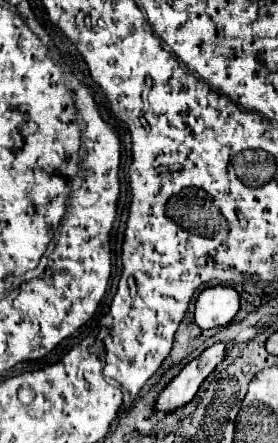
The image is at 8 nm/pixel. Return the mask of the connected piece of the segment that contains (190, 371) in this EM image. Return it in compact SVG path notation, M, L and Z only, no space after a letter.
M214 344L206 348L198 358L188 362L160 392L160 396L154 402L154 410L162 414L170 414L182 406L186 406L194 394L198 392L200 384L206 380L206 376L216 368L216 364L224 358L226 346Z

